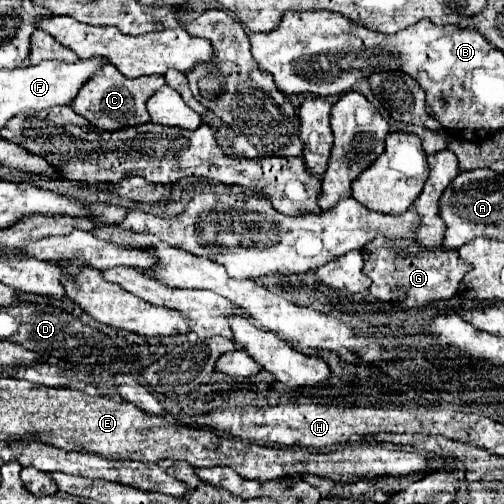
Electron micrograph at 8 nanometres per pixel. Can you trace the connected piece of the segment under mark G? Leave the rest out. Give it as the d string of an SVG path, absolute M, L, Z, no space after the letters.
M442 150L442 152L436 152L436 154L428 156L428 162L430 162L430 178L426 180L426 186L424 186L422 194L412 204L412 208L420 216L420 222L418 222L420 226L416 230L416 236L420 236L420 246L424 246L424 250L420 254L414 254L414 256L412 254L410 256L408 254L400 256L392 248L390 240L384 238L382 234L376 236L372 242L368 242L362 248L364 274L368 278L372 278L372 286L370 286L372 296L376 296L380 300L388 300L392 304L404 304L404 306L410 306L410 308L414 308L414 306L430 306L432 302L452 298L456 294L464 274L472 270L472 264L460 260L458 250L442 248L446 224L438 214L440 194L460 174L458 160L456 160L454 152Z

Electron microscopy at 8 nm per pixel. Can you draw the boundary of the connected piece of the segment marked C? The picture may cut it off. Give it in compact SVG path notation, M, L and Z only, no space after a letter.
M104 64L78 92L76 100L70 104L72 110L80 116L84 116L94 128L102 128L106 132L114 132L120 128L128 126L138 126L150 122L148 110L146 110L146 100L164 86L164 76L140 76L140 78L126 78L122 76L116 66Z

